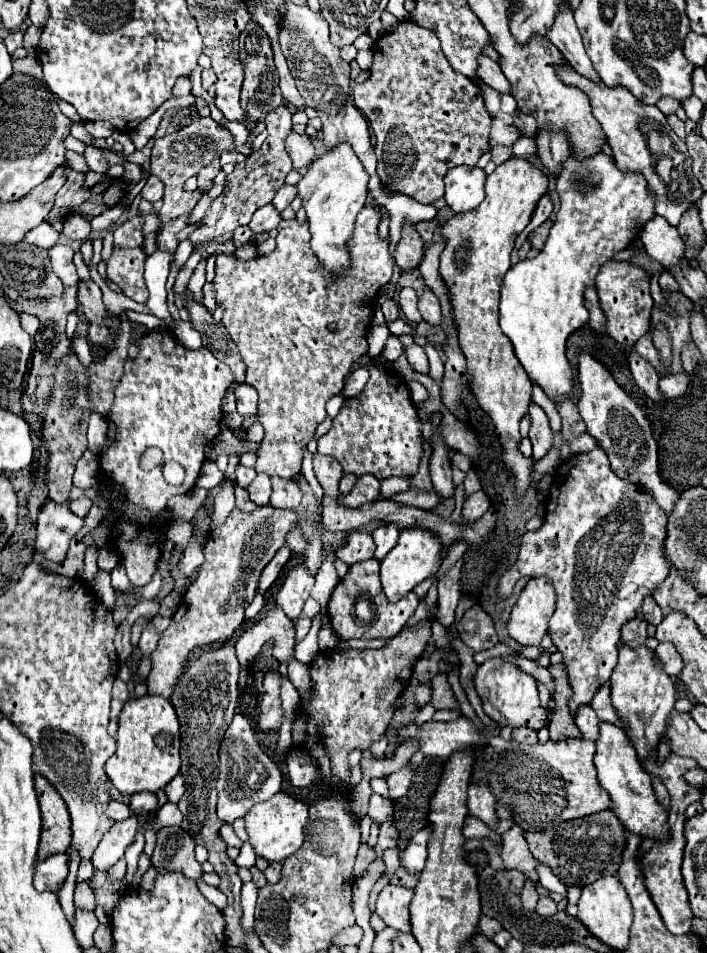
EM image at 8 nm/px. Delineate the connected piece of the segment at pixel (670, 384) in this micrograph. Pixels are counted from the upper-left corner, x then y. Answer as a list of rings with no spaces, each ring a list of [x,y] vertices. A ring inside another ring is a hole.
[[[669,374],[669,376],[663,376],[659,380],[659,392],[663,394],[665,400],[677,398],[677,396],[681,396],[687,390],[689,380],[691,380],[689,374],[675,374],[675,376]]]

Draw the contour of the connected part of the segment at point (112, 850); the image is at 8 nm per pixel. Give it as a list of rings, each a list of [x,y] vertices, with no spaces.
[[[131,816],[127,820],[115,822],[101,838],[99,846],[93,852],[93,866],[95,870],[107,872],[115,860],[123,858],[125,848],[133,842],[137,832],[137,818]]]

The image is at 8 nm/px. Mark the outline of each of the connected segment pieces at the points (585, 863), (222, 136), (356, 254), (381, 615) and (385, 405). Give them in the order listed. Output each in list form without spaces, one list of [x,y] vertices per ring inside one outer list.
[[[603,810],[587,818],[567,820],[555,828],[547,828],[541,832],[525,832],[525,838],[537,862],[549,866],[551,872],[565,886],[581,888],[603,876],[617,876],[627,844],[623,824],[615,818],[613,810]]]
[[[199,118],[175,134],[167,134],[165,138],[155,140],[151,150],[151,174],[155,174],[165,184],[163,206],[157,212],[157,218],[161,220],[161,224],[169,224],[171,220],[185,216],[193,210],[193,206],[197,204],[197,192],[185,190],[187,178],[195,176],[203,166],[207,166],[215,158],[215,154],[221,154],[223,150],[233,150],[233,148],[235,146],[229,130],[219,128],[219,124],[213,118]]]
[[[365,206],[359,216],[355,218],[355,232],[353,236],[349,238],[347,242],[347,250],[351,254],[351,262],[349,262],[349,270],[343,274],[343,276],[335,276],[331,274],[331,270],[323,270],[323,266],[319,264],[315,252],[311,250],[309,246],[309,240],[311,240],[311,234],[309,234],[309,226],[307,224],[301,224],[297,222],[295,218],[293,220],[281,220],[277,230],[277,246],[275,250],[269,254],[269,256],[255,256],[251,260],[241,260],[237,256],[217,256],[215,260],[215,278],[213,278],[213,290],[215,290],[215,298],[217,298],[217,304],[223,308],[223,326],[227,328],[231,340],[237,344],[245,364],[247,364],[247,378],[245,378],[245,384],[253,386],[259,394],[259,422],[261,426],[265,428],[265,436],[257,448],[257,466],[255,470],[257,472],[265,472],[265,474],[279,474],[281,478],[293,478],[301,472],[301,460],[303,460],[303,448],[309,444],[309,440],[313,438],[315,434],[315,428],[325,420],[325,402],[329,398],[333,398],[335,394],[341,392],[343,388],[343,380],[345,380],[345,374],[351,372],[353,364],[367,352],[367,334],[365,330],[369,330],[371,326],[371,314],[373,314],[373,306],[377,302],[377,296],[379,296],[379,290],[389,282],[391,274],[393,274],[393,256],[389,254],[389,240],[383,240],[377,232],[377,226],[379,226],[379,214],[375,210],[375,206]]]
[[[371,558],[367,562],[359,562],[359,564],[351,566],[349,574],[333,590],[331,600],[327,604],[327,612],[329,612],[333,630],[341,640],[349,640],[349,638],[371,640],[371,638],[393,638],[395,634],[399,634],[403,630],[405,622],[415,612],[417,604],[419,604],[419,600],[413,592],[407,594],[407,598],[401,598],[399,602],[391,604],[381,590],[379,562],[373,562],[373,558]]]
[[[369,364],[369,380],[357,398],[343,402],[339,414],[333,418],[333,426],[317,440],[317,452],[333,456],[345,474],[373,474],[377,480],[391,476],[415,476],[423,456],[421,422],[417,408],[411,402],[407,384],[391,368],[381,370],[377,364]]]

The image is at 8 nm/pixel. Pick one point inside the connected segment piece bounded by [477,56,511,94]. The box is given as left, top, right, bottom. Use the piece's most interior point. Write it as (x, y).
(488, 71)

